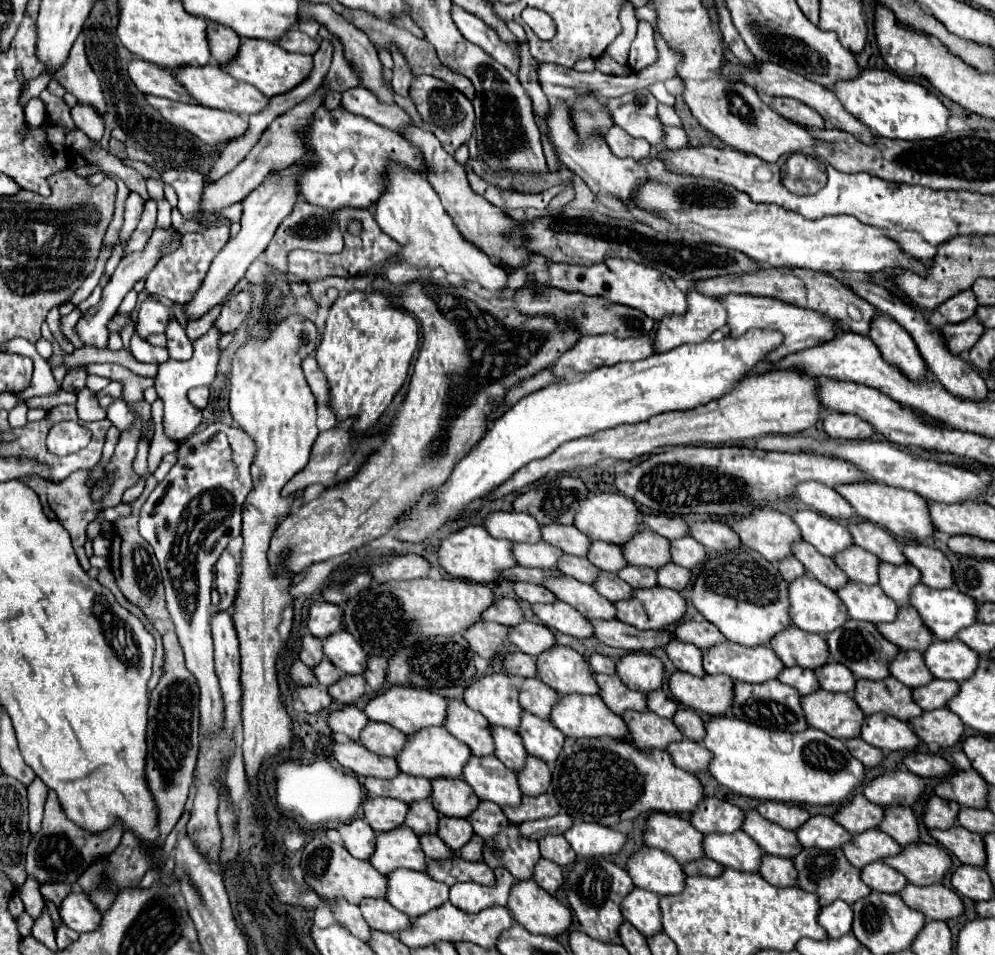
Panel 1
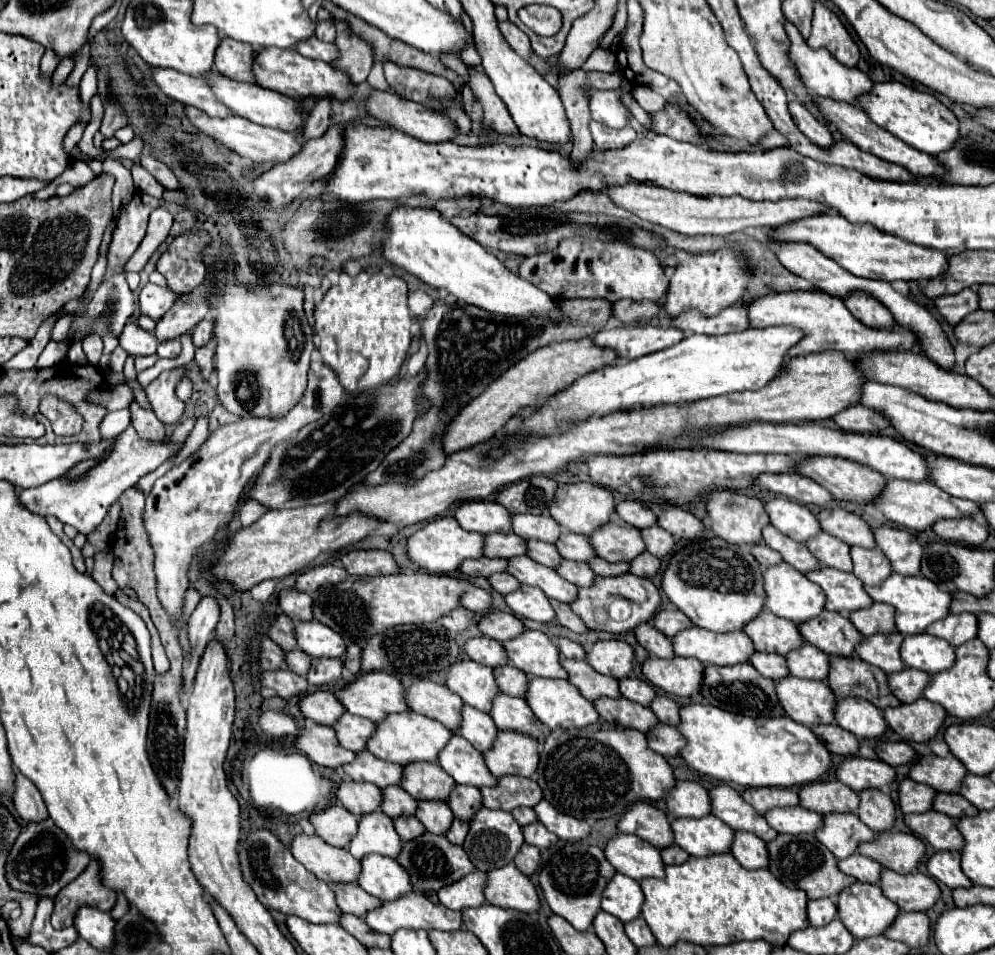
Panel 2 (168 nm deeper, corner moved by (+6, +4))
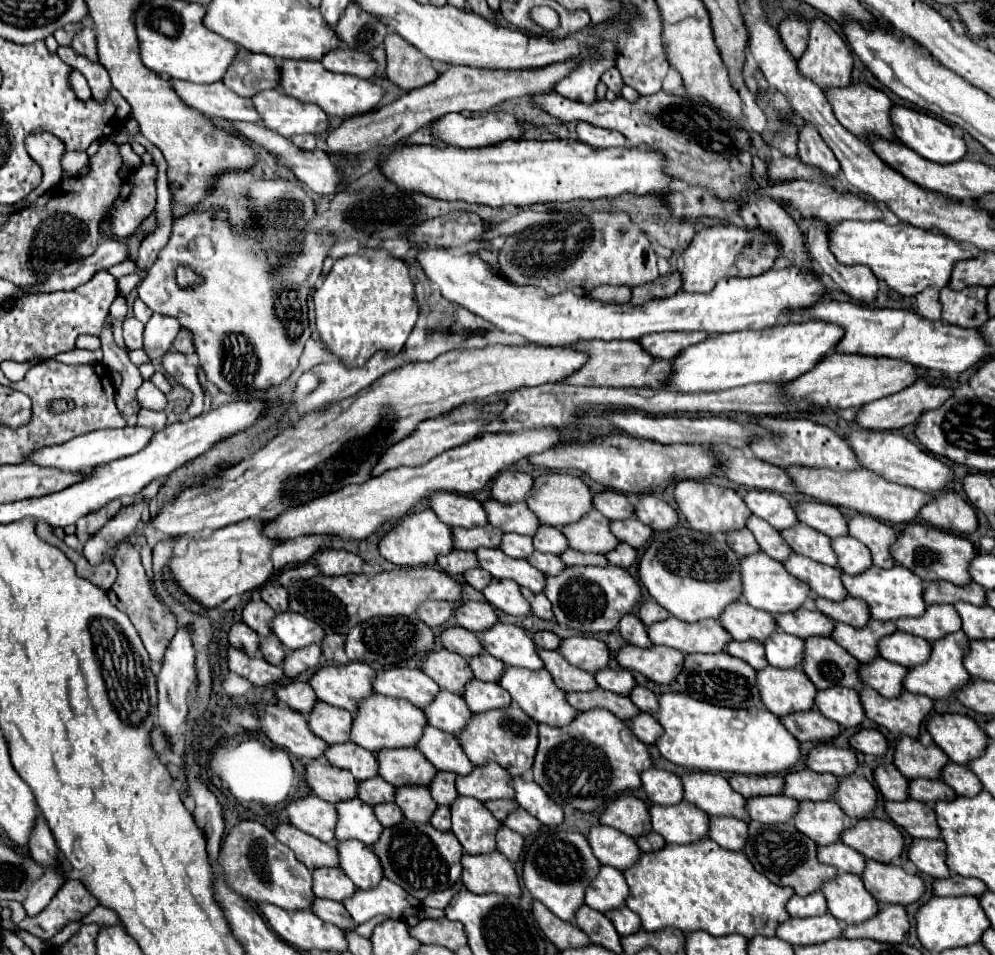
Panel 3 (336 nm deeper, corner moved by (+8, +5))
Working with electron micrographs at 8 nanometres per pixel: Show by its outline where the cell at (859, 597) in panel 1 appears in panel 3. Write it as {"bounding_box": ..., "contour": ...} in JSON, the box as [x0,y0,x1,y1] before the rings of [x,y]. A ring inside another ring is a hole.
{"bounding_box":[784,554,848,602],"contour":[[[800,554],[790,556],[784,562],[784,566],[792,576],[806,582],[820,598],[840,602],[848,596],[844,584],[842,584],[842,570],[836,566],[826,566],[826,564],[814,562],[806,556],[800,556]]]}

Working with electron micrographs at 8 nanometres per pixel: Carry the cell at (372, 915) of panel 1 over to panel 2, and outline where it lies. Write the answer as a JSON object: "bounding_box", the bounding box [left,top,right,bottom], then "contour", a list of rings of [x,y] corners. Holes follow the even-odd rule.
{"bounding_box":[334,883,380,917],"contour":[[[346,883],[346,885],[334,885],[334,895],[338,901],[338,907],[344,913],[352,913],[358,917],[364,917],[370,909],[380,905],[380,899],[368,895],[358,883]]]}

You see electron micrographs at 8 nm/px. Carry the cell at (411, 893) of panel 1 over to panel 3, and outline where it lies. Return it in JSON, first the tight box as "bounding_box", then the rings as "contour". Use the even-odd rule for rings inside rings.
{"bounding_box":[336,840,384,890],"contour":[[[358,840],[336,844],[336,848],[340,852],[340,868],[356,884],[358,890],[370,890],[380,884],[384,878],[384,868],[372,848],[360,844]]]}

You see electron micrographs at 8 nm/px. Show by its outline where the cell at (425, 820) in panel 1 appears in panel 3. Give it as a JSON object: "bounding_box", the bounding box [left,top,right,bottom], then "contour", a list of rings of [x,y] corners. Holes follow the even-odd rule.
{"bounding_box":[358,776,396,806],"contour":[[[376,776],[372,780],[360,782],[358,798],[364,800],[368,806],[376,806],[376,804],[382,804],[382,802],[394,802],[396,786],[388,784],[384,778]]]}

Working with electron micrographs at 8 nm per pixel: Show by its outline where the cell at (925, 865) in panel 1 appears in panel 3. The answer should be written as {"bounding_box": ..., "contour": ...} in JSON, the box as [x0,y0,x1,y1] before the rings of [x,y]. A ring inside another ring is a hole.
{"bounding_box":[844,818,904,864],"contour":[[[864,818],[856,822],[856,828],[844,832],[844,844],[858,850],[864,858],[892,864],[898,862],[904,850],[902,832],[886,820]]]}

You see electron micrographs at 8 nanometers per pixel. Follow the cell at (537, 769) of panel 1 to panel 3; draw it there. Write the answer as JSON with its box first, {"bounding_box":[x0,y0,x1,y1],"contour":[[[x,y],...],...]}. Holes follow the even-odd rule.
{"bounding_box":[458,704,538,776],"contour":[[[516,704],[506,710],[492,710],[474,714],[468,728],[458,736],[464,752],[476,766],[486,766],[488,762],[498,762],[512,776],[522,776],[534,764],[538,750],[538,724],[526,716]]]}

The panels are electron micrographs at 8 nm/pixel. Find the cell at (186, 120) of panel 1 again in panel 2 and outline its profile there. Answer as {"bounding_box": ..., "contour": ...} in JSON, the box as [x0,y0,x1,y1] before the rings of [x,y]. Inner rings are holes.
{"bounding_box":[186,107,302,163],"contour":[[[186,107],[186,115],[190,117],[190,121],[194,123],[194,127],[198,131],[202,131],[208,137],[218,139],[228,149],[236,151],[240,157],[246,157],[254,163],[264,163],[264,161],[284,163],[284,161],[292,159],[296,153],[300,153],[300,149],[302,149],[302,141],[296,135],[284,133],[284,131],[278,131],[278,129],[266,129],[266,127],[262,127],[258,123],[252,123],[244,117],[238,117],[238,115],[230,115],[226,119],[220,119],[220,117],[210,117],[210,115],[194,109],[194,107]]]}

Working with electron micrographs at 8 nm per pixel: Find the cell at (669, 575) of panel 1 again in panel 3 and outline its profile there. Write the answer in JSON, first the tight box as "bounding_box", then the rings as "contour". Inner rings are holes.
{"bounding_box":[606,542,638,568],"contour":[[[622,542],[622,544],[618,544],[616,552],[608,552],[606,556],[608,556],[610,564],[620,566],[620,568],[630,568],[630,566],[638,560],[638,552],[636,552],[632,546],[624,544],[624,542]]]}

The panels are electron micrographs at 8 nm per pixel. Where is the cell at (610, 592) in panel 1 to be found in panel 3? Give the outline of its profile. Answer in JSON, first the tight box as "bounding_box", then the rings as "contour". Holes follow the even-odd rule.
{"bounding_box":[528,552,566,576],"contour":[[[536,552],[536,556],[532,556],[532,560],[528,560],[528,562],[532,566],[536,566],[538,570],[542,570],[544,574],[548,574],[548,576],[558,576],[560,572],[566,570],[566,564],[556,554],[540,554],[540,552]]]}

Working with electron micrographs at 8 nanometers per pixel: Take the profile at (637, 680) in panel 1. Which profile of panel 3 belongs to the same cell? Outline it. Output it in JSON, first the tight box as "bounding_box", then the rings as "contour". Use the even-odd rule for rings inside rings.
{"bounding_box":[560,636,610,672],"contour":[[[572,636],[562,640],[560,654],[564,654],[570,664],[586,672],[598,672],[610,664],[610,648],[606,642],[590,636]]]}

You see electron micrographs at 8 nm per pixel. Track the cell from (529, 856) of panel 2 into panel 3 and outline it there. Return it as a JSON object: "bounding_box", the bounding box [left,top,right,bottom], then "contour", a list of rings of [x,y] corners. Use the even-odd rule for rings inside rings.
{"bounding_box":[496,826,524,862],"contour":[[[502,826],[500,832],[496,834],[496,842],[498,842],[498,852],[502,852],[508,860],[516,862],[520,858],[522,848],[524,848],[524,838],[520,834]]]}

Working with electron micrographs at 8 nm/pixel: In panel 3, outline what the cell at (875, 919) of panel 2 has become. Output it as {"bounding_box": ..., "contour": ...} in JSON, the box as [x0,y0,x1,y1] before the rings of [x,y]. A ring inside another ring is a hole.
{"bounding_box":[822,872,878,924],"contour":[[[840,872],[834,880],[822,886],[822,892],[828,900],[830,914],[844,924],[862,924],[878,912],[878,902],[856,874]]]}

